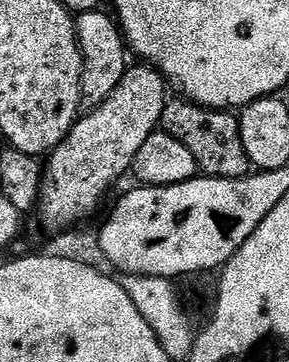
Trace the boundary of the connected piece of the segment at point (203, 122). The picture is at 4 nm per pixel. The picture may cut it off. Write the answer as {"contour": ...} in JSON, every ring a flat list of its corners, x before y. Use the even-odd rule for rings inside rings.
{"contour":[[183,97,169,98,162,109,160,127,170,137,182,141,194,153,197,168,205,176,242,178,249,174,250,164,242,145,240,120,231,110,214,111,211,107,197,107]]}

